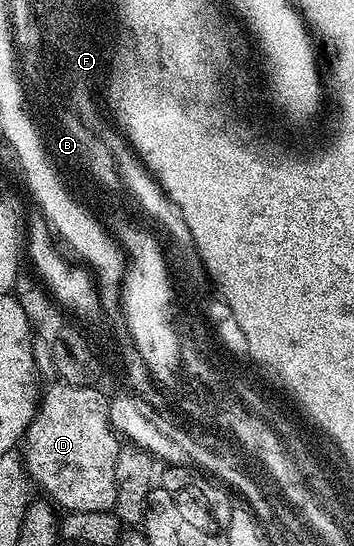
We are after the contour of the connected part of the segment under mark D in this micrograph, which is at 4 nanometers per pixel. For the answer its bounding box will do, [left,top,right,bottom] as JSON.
[25,382,121,512]

